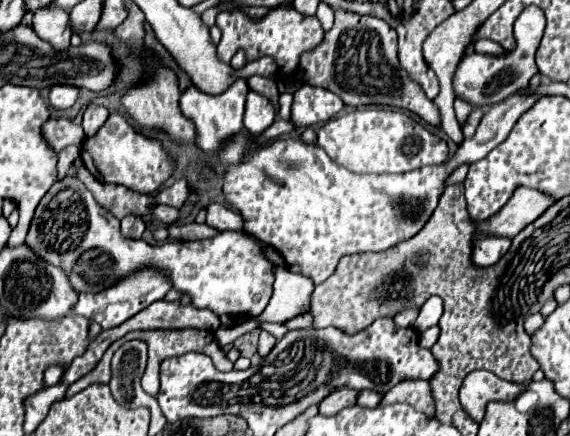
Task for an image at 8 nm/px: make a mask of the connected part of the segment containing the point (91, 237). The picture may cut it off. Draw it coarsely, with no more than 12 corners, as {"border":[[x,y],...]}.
{"border":[[78,177],[38,203],[26,245],[78,293],[138,267],[216,315],[260,315],[274,263],[242,231],[126,239]]}

